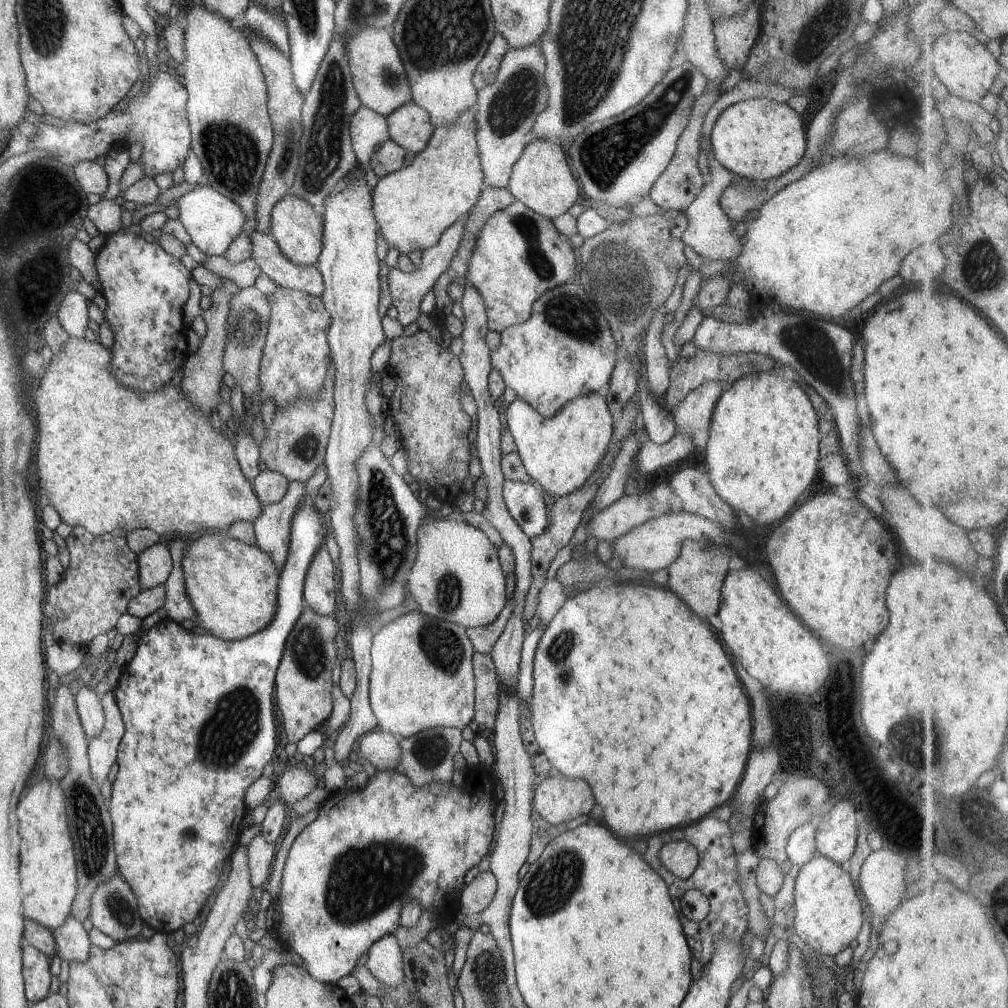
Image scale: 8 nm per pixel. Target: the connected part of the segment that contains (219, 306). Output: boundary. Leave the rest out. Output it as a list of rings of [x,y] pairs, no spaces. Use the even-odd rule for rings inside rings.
[[[222,278],[222,286],[211,292],[210,300],[212,306],[201,312],[201,317],[206,323],[206,336],[200,341],[199,348],[195,353],[188,354],[183,361],[183,376],[180,388],[188,400],[200,409],[200,412],[208,417],[216,410],[217,404],[221,401],[218,395],[219,382],[222,382],[222,345],[226,333],[226,319],[228,318],[228,301],[238,292],[233,282]]]

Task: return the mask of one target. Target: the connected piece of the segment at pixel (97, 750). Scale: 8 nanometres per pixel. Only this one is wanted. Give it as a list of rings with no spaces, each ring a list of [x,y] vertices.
[[[111,690],[105,692],[100,702],[104,713],[104,724],[102,730],[88,740],[86,749],[90,774],[95,781],[103,780],[109,774],[111,764],[115,762],[117,742],[123,736],[123,722],[113,692]]]

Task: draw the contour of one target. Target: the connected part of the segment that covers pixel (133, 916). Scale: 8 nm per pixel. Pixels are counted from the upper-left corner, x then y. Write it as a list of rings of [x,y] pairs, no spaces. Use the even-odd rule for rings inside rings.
[[[117,874],[110,877],[105,883],[99,884],[93,892],[88,918],[93,927],[111,938],[116,944],[128,939],[138,938],[146,933],[145,925],[137,913],[136,899],[125,880]]]

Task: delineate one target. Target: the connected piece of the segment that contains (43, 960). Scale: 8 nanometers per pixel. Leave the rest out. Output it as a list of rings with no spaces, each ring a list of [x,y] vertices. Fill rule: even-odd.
[[[25,946],[25,996],[29,996],[29,1002],[42,1000],[48,995],[51,983],[49,967],[49,958],[33,946]]]

